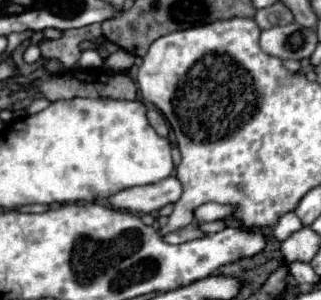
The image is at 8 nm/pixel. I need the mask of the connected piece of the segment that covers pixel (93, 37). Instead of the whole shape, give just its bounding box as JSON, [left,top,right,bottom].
[41,25,101,71]

